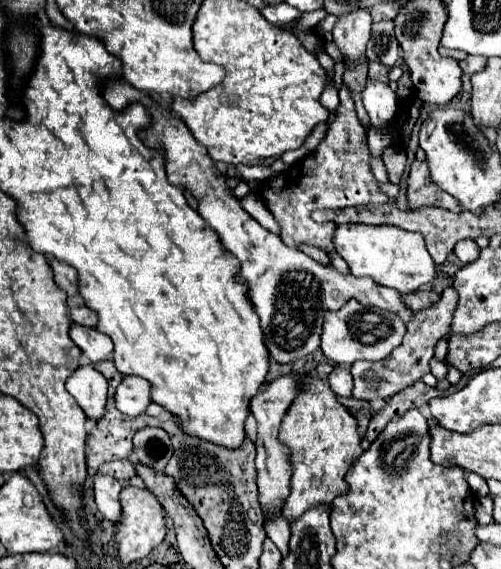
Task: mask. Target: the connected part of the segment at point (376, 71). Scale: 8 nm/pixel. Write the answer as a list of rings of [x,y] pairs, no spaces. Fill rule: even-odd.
[[[369,63],[369,73],[367,73],[367,77],[369,77],[371,81],[383,81],[383,83],[387,83],[387,81],[389,81],[389,79],[387,79],[387,73],[389,73],[389,67]]]

